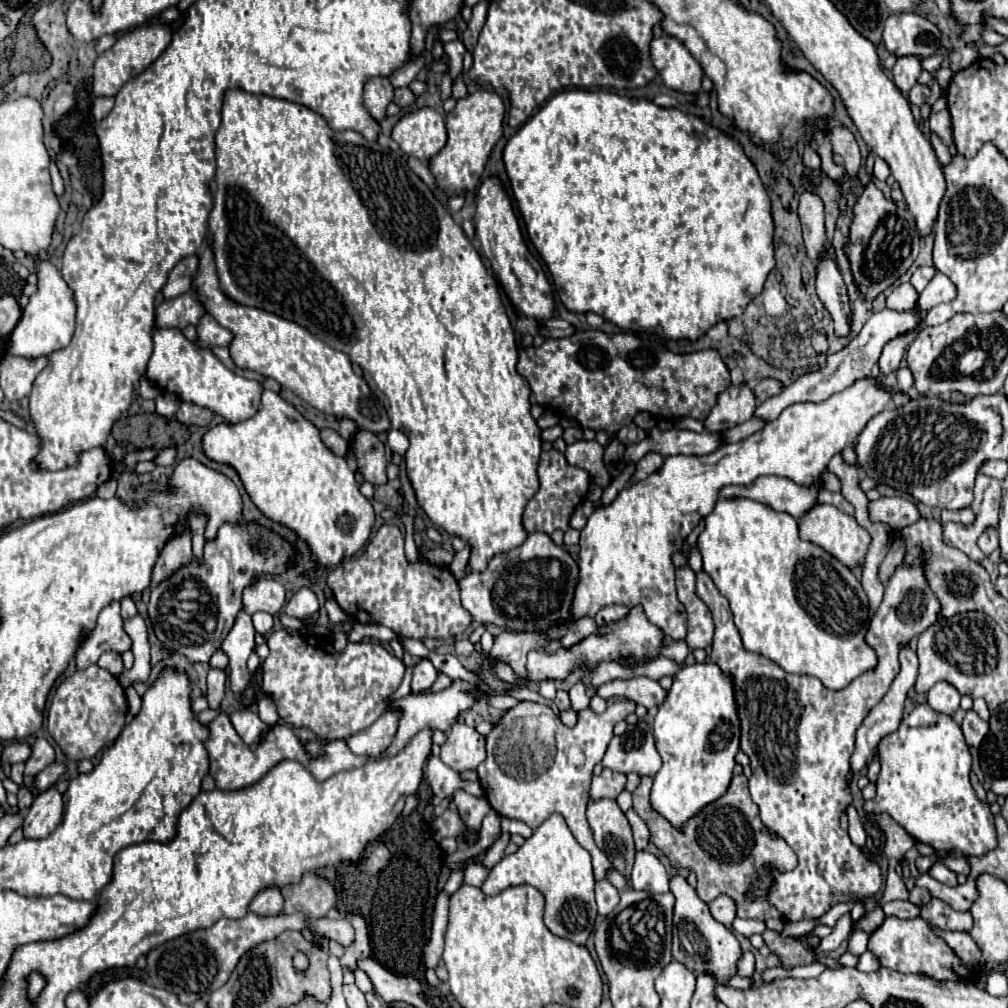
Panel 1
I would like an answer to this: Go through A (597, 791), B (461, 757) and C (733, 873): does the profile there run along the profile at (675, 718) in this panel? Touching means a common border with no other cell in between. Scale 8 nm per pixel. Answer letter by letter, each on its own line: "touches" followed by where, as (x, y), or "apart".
A: apart
B: apart
C: touches (691, 815)

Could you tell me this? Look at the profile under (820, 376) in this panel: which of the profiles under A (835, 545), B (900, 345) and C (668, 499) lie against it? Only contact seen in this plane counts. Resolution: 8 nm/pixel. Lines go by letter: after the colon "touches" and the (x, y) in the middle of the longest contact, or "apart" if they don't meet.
A: apart
B: touches (895, 337)
C: touches (815, 403)

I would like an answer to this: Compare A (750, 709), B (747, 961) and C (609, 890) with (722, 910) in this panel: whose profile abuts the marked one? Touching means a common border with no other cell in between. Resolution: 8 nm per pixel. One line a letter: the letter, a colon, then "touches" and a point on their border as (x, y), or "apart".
A: apart
B: apart
C: apart

